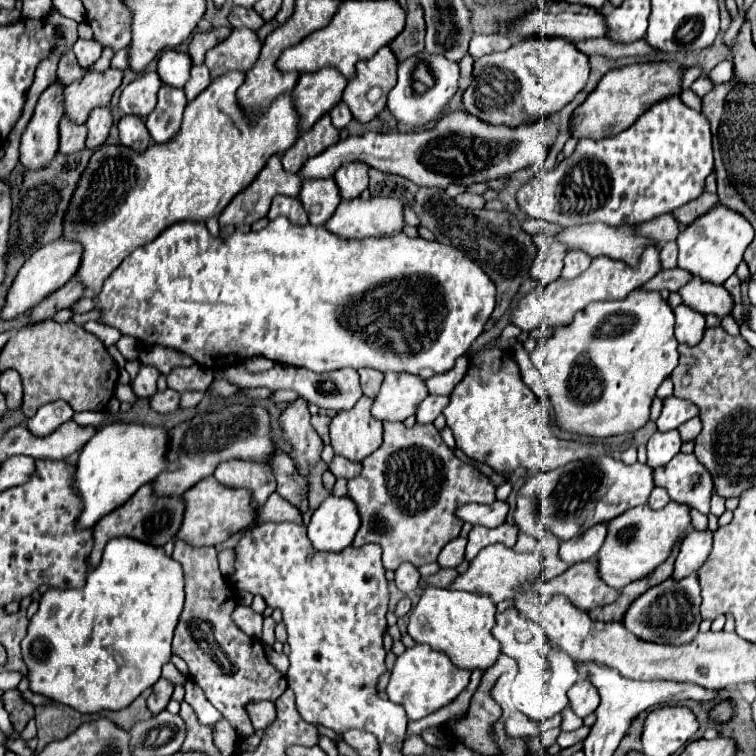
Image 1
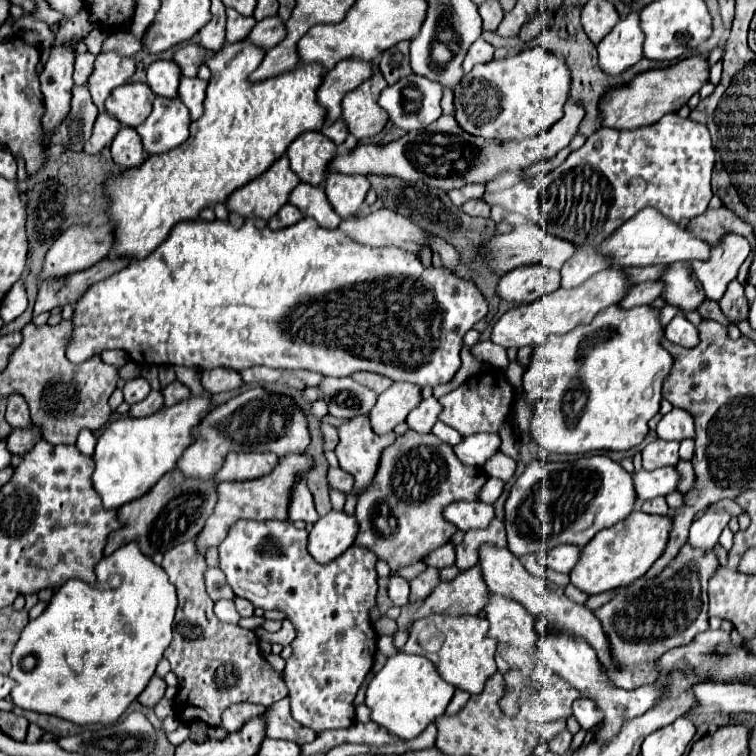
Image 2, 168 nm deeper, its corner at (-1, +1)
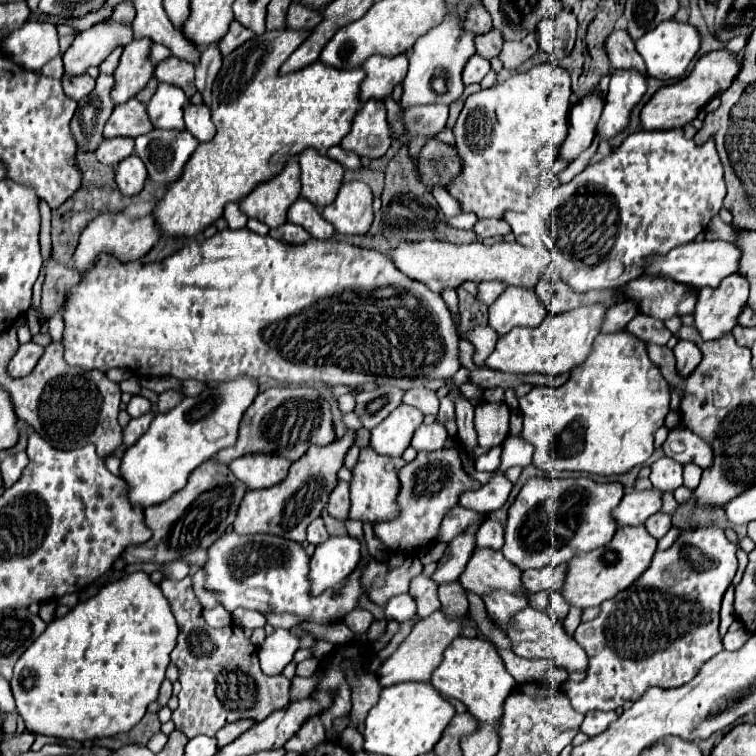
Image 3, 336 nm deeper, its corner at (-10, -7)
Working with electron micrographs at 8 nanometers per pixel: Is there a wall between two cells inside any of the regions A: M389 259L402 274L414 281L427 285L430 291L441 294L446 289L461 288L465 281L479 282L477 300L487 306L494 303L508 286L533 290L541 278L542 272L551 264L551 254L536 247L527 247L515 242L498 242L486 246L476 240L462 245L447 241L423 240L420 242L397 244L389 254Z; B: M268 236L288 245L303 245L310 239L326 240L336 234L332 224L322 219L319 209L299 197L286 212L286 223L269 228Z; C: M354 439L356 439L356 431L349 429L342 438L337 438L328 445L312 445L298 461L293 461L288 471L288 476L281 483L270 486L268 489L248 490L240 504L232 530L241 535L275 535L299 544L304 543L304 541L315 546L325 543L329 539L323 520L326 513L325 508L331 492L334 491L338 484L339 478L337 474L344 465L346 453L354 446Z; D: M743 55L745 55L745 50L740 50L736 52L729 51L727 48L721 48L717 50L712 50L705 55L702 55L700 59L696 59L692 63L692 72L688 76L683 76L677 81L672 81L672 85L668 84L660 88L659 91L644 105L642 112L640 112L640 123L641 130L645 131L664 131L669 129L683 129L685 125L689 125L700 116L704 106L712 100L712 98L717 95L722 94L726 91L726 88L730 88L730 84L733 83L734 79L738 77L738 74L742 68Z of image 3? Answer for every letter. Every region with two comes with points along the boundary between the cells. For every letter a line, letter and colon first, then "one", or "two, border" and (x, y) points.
A: two, border (479, 282), (498, 279), (505, 281), (509, 285)
B: two, border (286, 222), (298, 224), (311, 238)
C: two, border (323, 516), (320, 515), (306, 528), (306, 540)
D: one

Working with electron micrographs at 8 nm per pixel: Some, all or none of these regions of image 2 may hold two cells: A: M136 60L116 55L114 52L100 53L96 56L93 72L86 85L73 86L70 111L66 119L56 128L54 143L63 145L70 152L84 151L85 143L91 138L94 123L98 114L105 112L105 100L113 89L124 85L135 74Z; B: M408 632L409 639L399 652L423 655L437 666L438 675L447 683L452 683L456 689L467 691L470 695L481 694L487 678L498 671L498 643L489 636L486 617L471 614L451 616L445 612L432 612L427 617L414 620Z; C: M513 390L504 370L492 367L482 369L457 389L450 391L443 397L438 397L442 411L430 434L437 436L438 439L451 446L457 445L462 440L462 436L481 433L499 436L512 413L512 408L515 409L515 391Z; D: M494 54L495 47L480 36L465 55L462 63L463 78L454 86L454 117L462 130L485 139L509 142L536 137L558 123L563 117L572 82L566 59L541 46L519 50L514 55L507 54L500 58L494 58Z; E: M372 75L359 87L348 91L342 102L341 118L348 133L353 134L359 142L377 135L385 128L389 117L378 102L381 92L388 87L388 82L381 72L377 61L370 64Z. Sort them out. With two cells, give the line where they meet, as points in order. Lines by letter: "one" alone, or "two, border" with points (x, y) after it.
A: two, border (86, 85), (92, 103), (98, 113)
B: one
C: two, border (438, 420), (440, 419), (450, 425), (461, 436)
D: two, border (493, 57), (486, 62), (479, 62), (464, 73)
E: one

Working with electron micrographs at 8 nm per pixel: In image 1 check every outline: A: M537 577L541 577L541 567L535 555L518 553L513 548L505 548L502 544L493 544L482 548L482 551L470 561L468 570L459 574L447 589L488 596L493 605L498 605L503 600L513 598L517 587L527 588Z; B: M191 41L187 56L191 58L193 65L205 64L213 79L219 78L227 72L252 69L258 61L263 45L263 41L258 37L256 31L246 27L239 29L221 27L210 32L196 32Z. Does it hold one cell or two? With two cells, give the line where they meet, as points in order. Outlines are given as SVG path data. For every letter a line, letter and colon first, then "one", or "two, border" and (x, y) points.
A: one
B: two, border (232, 29), (224, 39), (204, 55), (203, 63)

